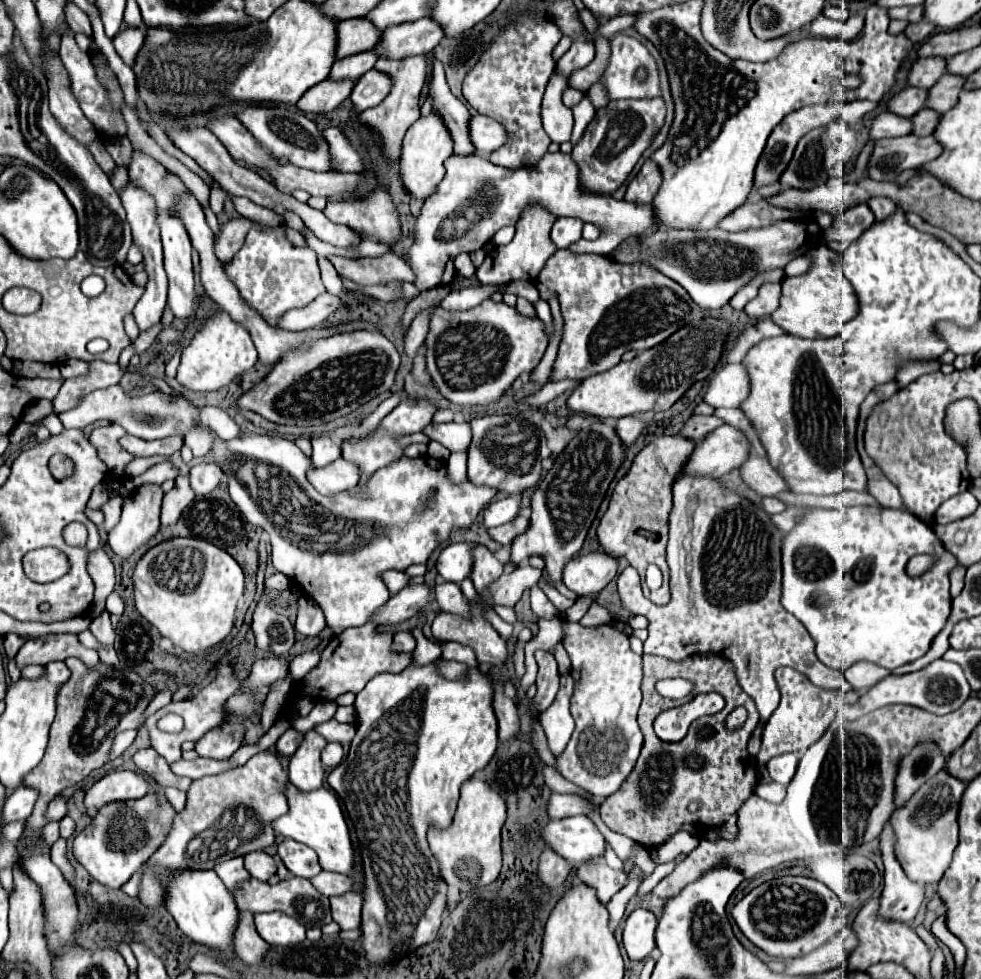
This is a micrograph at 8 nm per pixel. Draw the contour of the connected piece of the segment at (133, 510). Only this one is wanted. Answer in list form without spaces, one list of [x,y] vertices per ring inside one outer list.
[[[145,484],[137,488],[137,492],[129,498],[125,498],[123,512],[119,524],[109,534],[109,546],[119,558],[131,558],[143,544],[147,544],[157,532],[159,532],[159,508],[161,508],[163,492],[157,484]]]

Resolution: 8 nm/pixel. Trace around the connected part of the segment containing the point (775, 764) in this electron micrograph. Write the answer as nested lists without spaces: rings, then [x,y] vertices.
[[[787,752],[787,754],[781,754],[781,756],[775,756],[773,760],[767,762],[767,770],[769,770],[769,776],[779,782],[779,784],[789,784],[789,780],[793,778],[795,770],[797,770],[797,764],[799,764],[799,756],[795,752]]]

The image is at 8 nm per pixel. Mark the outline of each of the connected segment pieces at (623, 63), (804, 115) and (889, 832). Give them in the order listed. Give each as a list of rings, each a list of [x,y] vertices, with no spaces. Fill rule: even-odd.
[[[615,34],[611,40],[611,56],[607,62],[607,68],[603,72],[603,76],[599,78],[599,82],[603,84],[607,98],[609,100],[623,100],[623,98],[659,98],[661,96],[661,86],[659,86],[659,70],[657,70],[657,62],[655,58],[649,54],[649,50],[633,36],[627,34]],[[639,66],[649,68],[649,76],[645,82],[635,82],[633,74]]]
[[[855,100],[855,102],[845,102],[845,104],[841,104],[841,102],[829,102],[829,104],[805,106],[805,108],[797,110],[797,112],[793,112],[793,114],[785,116],[785,120],[771,132],[771,136],[767,140],[767,146],[765,146],[765,152],[761,154],[761,160],[759,160],[757,172],[755,172],[755,188],[779,180],[779,176],[787,168],[787,164],[791,160],[791,154],[793,154],[793,150],[795,150],[795,146],[797,146],[797,142],[801,140],[803,134],[807,134],[813,128],[821,128],[825,124],[831,124],[837,118],[843,118],[851,128],[857,128],[863,122],[865,114],[873,112],[877,106],[879,106],[877,102],[869,102],[869,100]]]
[[[885,822],[885,828],[879,836],[881,842],[881,854],[885,864],[885,888],[881,894],[881,916],[887,920],[901,920],[909,922],[917,916],[919,906],[925,900],[925,890],[921,884],[909,880],[897,860],[895,844],[897,836],[893,832],[891,822]]]

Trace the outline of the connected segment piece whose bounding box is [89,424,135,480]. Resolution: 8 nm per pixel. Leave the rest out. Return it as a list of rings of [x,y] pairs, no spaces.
[[[111,424],[111,426],[103,426],[103,428],[95,428],[89,436],[89,442],[97,448],[99,460],[107,466],[107,472],[119,480],[125,476],[125,466],[135,460],[133,454],[125,452],[125,448],[121,448],[119,438],[125,434],[125,430],[119,424]]]

